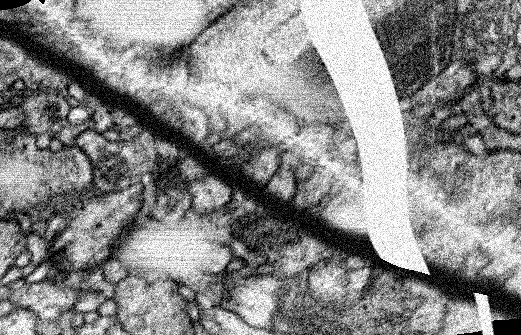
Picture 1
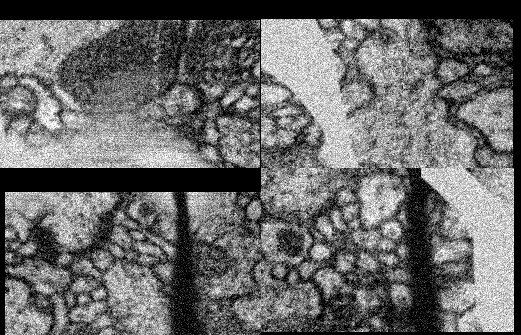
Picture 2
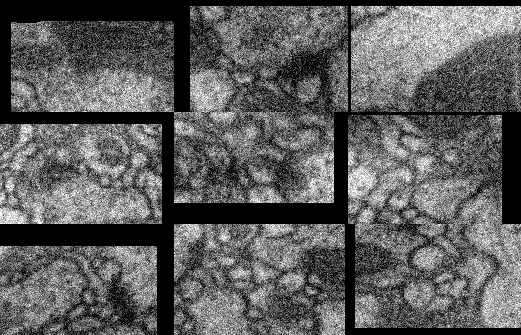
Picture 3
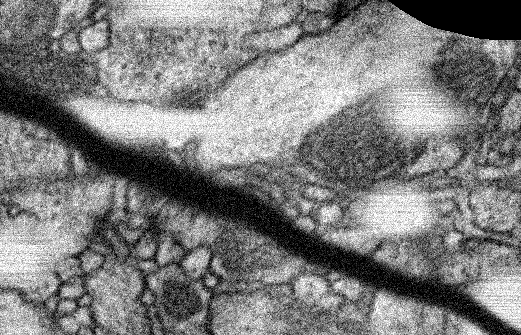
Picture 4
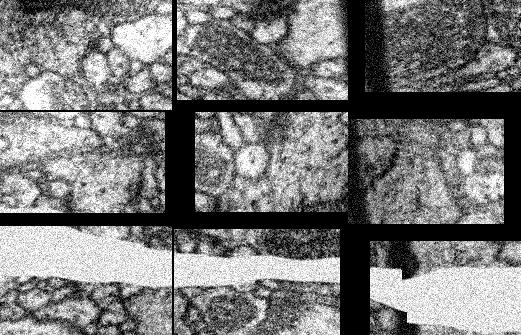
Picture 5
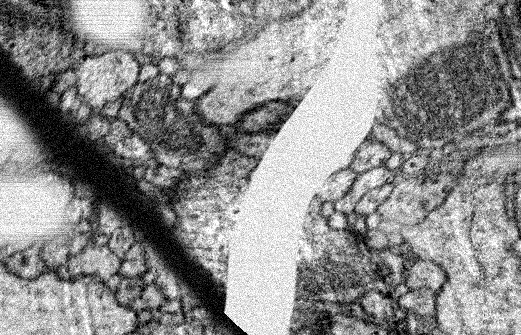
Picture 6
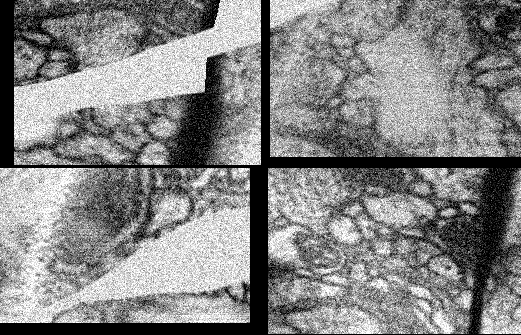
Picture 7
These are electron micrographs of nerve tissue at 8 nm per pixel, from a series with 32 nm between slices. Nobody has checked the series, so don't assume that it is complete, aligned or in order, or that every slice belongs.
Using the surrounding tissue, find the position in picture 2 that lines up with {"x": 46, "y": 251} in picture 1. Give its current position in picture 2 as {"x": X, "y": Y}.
{"x": 31, "y": 230}

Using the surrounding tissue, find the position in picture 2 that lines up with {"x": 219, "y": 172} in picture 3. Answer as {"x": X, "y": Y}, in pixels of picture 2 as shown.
{"x": 399, "y": 311}

